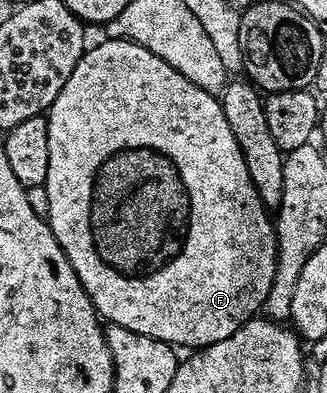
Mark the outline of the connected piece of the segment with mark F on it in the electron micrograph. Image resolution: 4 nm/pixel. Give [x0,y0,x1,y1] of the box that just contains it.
[45,39,277,351]

